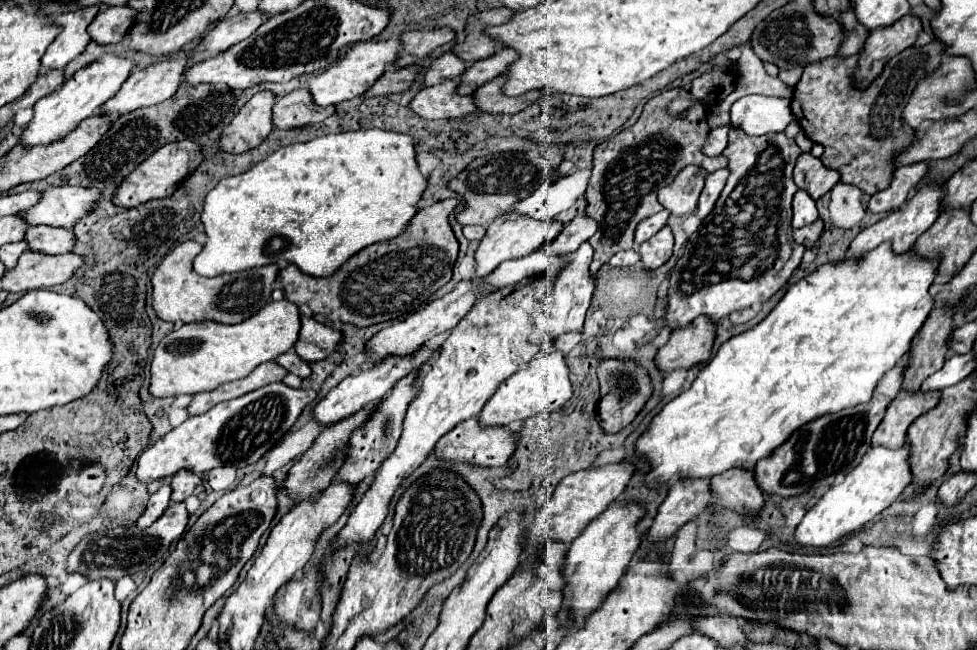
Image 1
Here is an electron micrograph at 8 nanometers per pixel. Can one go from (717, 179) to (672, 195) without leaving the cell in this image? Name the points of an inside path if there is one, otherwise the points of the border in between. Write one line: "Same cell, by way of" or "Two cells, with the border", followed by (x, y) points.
Two cells, with the border (696, 212), (698, 201), (701, 192), (704, 188), (705, 178), (707, 177), (708, 173)

